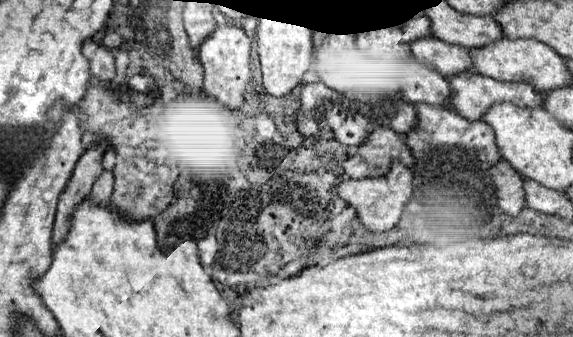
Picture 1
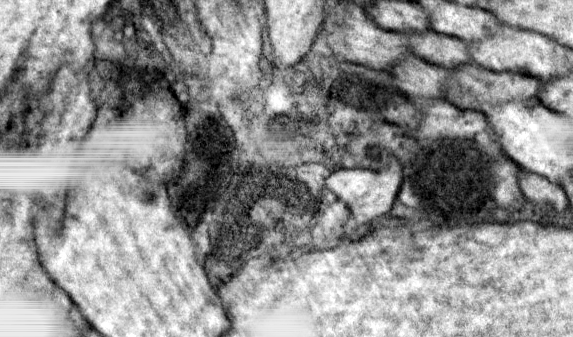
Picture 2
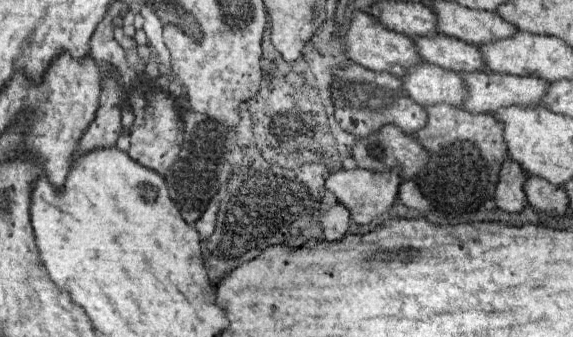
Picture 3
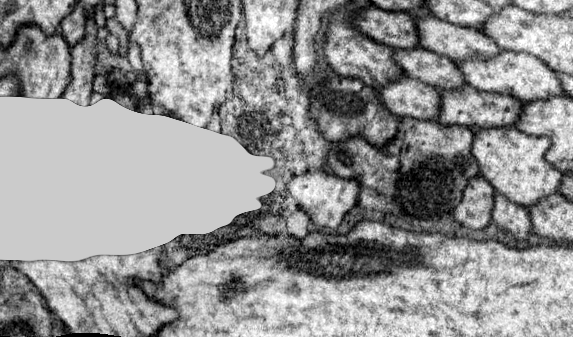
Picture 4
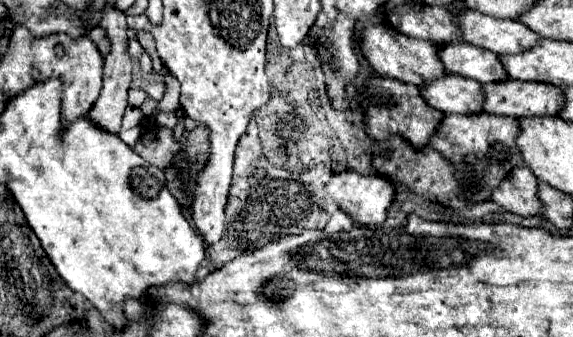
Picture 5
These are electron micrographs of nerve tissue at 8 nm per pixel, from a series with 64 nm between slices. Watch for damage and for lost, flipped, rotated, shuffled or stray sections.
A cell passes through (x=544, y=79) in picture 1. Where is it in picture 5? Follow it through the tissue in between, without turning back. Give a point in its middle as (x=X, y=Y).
(x=563, y=64)

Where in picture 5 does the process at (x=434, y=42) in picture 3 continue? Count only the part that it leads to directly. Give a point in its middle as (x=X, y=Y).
(x=466, y=60)

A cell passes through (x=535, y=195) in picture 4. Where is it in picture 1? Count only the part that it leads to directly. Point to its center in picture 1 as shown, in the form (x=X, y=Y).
(x=530, y=140)

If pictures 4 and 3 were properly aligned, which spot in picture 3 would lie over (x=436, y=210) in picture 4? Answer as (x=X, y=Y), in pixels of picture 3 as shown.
(x=476, y=199)

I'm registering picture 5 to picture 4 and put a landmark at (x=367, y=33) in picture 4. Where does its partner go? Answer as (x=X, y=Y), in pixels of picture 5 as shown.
(x=396, y=27)

